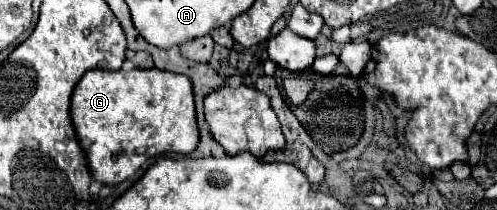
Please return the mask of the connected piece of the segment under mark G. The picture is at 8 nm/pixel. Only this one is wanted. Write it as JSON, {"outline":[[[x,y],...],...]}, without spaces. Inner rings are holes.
{"outline":[[[157,68],[87,71],[87,74],[77,82],[75,92],[71,96],[71,122],[73,122],[77,140],[87,156],[87,166],[91,168],[93,180],[105,186],[121,184],[123,180],[133,176],[145,160],[157,154],[167,154],[167,152],[191,154],[199,140],[191,80],[183,74],[163,72]]]}

